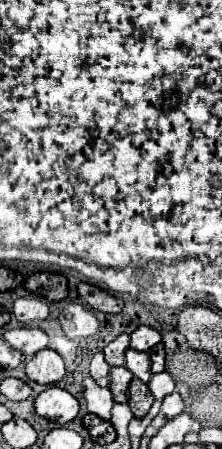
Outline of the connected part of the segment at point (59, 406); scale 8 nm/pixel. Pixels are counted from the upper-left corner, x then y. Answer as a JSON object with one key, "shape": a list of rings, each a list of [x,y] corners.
{"shape":[[[48,387],[36,397],[34,409],[40,417],[46,417],[58,425],[64,425],[78,415],[80,405],[76,397],[72,397],[68,391],[60,387]]]}

